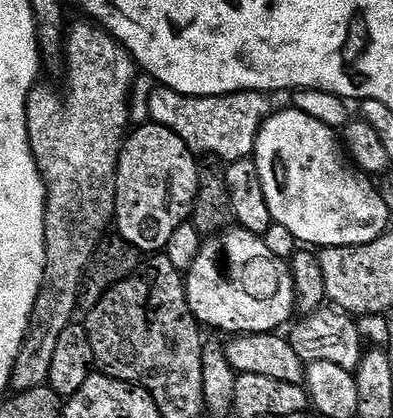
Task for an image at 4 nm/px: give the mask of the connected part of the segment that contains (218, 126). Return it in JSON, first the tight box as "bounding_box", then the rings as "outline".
{"bounding_box":[149,87,272,162],"outline":[[[154,87],[150,93],[149,120],[167,125],[173,133],[180,135],[180,139],[184,139],[186,146],[195,154],[201,155],[206,145],[214,145],[210,149],[211,158],[223,162],[238,161],[253,154],[258,132],[272,112],[270,100],[267,94],[245,91],[227,93],[223,97],[191,97],[185,101],[180,93],[173,93],[165,87]]]}

